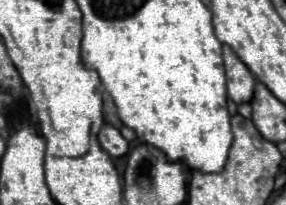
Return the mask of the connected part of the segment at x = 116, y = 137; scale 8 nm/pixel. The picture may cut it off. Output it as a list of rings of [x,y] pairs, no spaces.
[[[104,124],[100,134],[98,134],[98,142],[100,146],[112,156],[112,158],[120,158],[128,152],[128,142],[122,138],[122,134],[110,126],[110,124]]]

